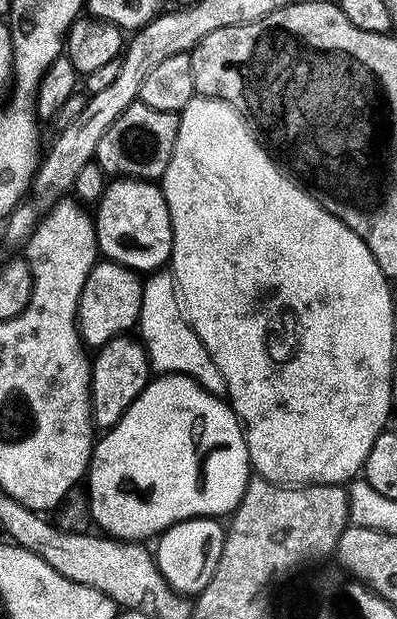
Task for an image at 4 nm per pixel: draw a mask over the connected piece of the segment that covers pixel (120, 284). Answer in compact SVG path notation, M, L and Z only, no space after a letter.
M101 261L95 266L93 273L89 273L89 281L85 281L85 293L81 293L79 302L79 332L88 348L104 347L109 341L138 328L144 284L144 280L128 267L110 261Z

